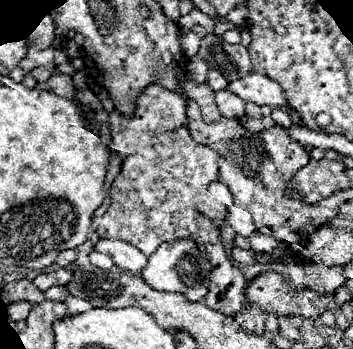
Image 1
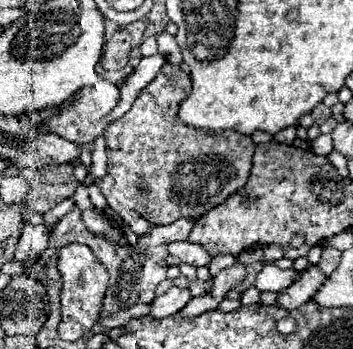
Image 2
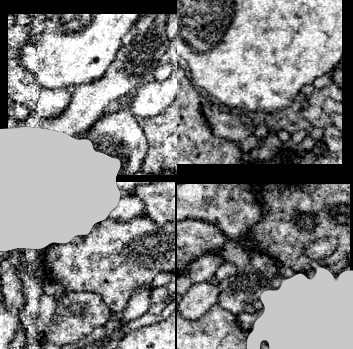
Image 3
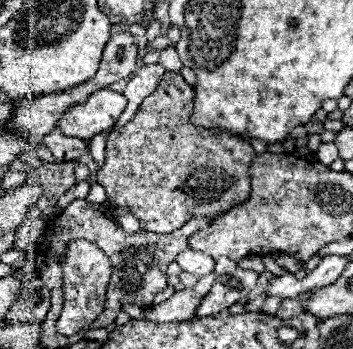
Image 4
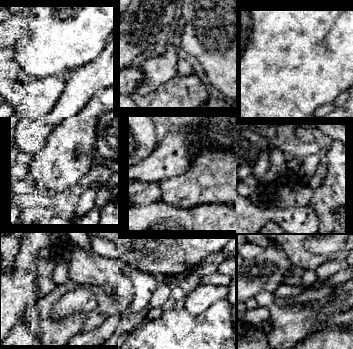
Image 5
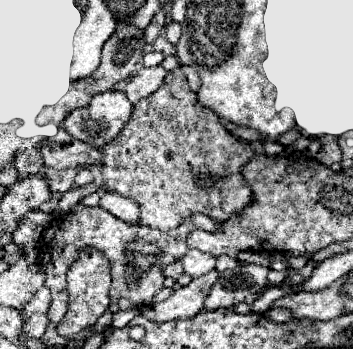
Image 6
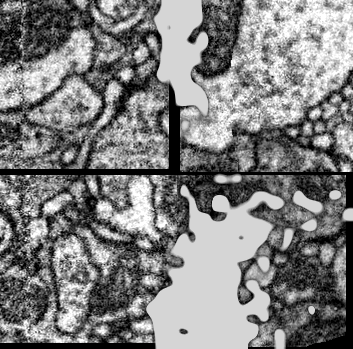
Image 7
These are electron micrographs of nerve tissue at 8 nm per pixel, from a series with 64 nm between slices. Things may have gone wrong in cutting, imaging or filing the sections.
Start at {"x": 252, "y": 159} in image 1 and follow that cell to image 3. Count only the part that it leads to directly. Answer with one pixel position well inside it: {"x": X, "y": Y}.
{"x": 116, "y": 257}

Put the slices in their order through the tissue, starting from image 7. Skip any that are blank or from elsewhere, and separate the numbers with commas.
7, 2, 4, 6, 1, 3, 5

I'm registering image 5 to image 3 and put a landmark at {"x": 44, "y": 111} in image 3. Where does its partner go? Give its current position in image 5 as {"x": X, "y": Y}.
{"x": 32, "y": 105}

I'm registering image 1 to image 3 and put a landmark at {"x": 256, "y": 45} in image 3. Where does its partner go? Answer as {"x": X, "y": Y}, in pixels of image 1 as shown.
{"x": 37, "y": 164}

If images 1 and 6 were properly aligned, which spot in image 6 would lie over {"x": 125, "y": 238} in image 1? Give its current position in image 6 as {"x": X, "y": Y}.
{"x": 159, "y": 93}

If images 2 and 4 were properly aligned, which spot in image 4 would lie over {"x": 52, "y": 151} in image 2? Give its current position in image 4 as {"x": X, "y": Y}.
{"x": 51, "y": 143}

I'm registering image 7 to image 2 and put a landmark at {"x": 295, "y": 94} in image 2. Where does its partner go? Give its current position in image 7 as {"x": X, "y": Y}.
{"x": 299, "y": 92}

